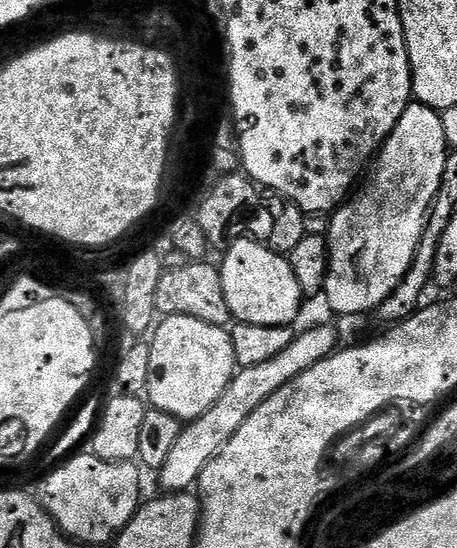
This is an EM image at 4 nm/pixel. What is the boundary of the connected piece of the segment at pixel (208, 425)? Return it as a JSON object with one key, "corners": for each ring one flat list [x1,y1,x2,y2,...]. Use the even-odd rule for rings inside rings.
{"corners":[[316,324,305,332,297,331,290,346,286,346,286,350,282,350,275,358,270,358,270,362,261,362,259,366,237,367,230,386,222,390,222,398,218,398,218,402,214,402,214,406,210,406,206,414,187,421,181,427,178,442,174,442,174,450,170,450,170,458,166,458,166,466,158,470,160,484,164,487,161,489,168,494,195,489,202,470,206,470,206,466,219,454,222,446,226,446,226,442,230,442,230,438,238,434,238,429,246,422,246,418,250,418,250,414,254,414,254,410,258,410,258,406,262,406,262,402,266,402,270,394,282,390,286,382,294,382,294,378,306,374,310,366,318,366,318,362,330,358,337,351,341,343,339,340,340,336,334,325]]}

